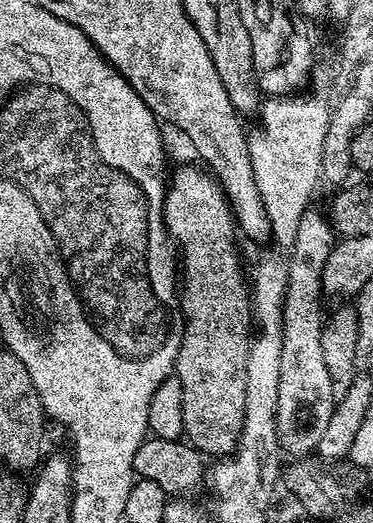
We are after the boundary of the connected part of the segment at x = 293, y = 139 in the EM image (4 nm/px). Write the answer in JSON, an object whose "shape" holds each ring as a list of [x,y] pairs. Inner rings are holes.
{"shape":[[[291,94],[267,99],[260,108],[262,121],[259,122],[258,129],[251,131],[248,136],[252,174],[256,174],[256,186],[260,190],[260,196],[264,198],[264,208],[268,210],[273,243],[286,244],[285,246],[293,245],[300,218],[311,207],[310,195],[322,176],[324,134],[328,134],[330,129],[331,105],[327,101],[325,104],[318,96],[302,95]]]}

